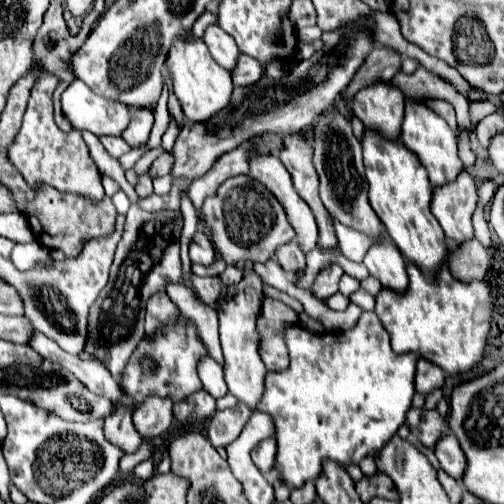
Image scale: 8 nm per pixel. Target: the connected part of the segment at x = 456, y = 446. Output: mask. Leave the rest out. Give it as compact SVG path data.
M448 432L448 436L436 444L434 452L436 452L436 458L440 460L440 466L444 468L444 472L460 482L466 472L466 456L460 448L460 442L452 436L452 432Z

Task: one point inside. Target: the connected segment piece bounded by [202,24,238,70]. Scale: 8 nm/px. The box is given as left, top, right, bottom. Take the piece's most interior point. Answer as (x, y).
(221, 46)

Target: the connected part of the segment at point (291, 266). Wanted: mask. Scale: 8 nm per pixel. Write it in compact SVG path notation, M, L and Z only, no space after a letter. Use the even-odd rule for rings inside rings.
M292 240L284 246L280 246L276 252L276 260L284 268L284 272L300 270L306 266L306 258L304 258L304 252L300 250L298 240Z

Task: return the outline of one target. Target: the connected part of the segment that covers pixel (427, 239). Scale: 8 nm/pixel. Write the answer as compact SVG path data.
M368 128L364 130L360 144L364 154L366 180L370 184L370 206L382 220L402 256L408 262L414 262L422 272L434 272L446 260L448 244L440 224L436 224L436 218L430 212L432 186L426 176L426 168L420 164L418 156L410 152L402 142L386 140Z

